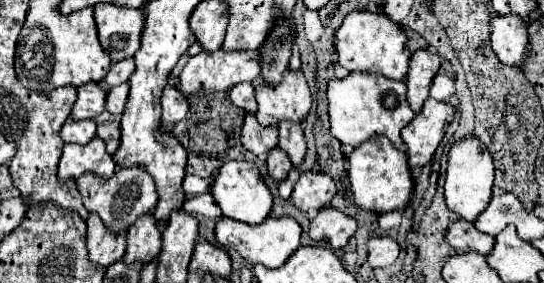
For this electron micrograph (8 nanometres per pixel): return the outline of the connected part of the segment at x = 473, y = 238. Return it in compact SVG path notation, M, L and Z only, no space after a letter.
M455 221L453 225L449 225L447 233L445 233L447 243L457 251L457 253L465 253L465 251L475 251L481 255L491 253L491 249L495 247L495 237L485 235L481 231L475 229L473 223L469 221Z

